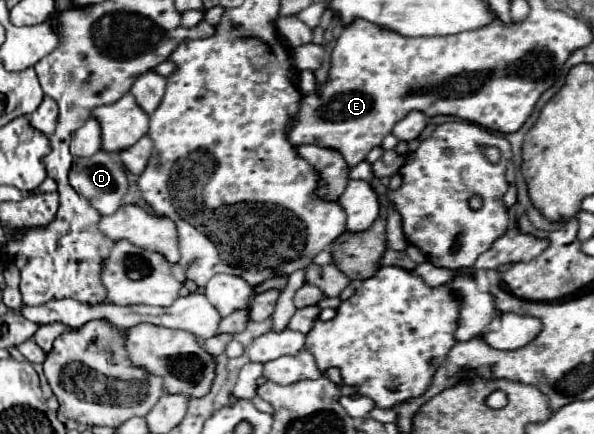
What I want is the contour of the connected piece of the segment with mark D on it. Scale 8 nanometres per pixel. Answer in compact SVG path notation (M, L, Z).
M99 150L97 154L93 154L89 158L73 158L69 182L75 188L75 192L85 196L91 202L91 206L95 210L99 210L99 214L103 214L103 216L113 214L121 206L121 200L127 194L127 186L129 186L123 164L119 162L117 156L113 156L105 150Z

